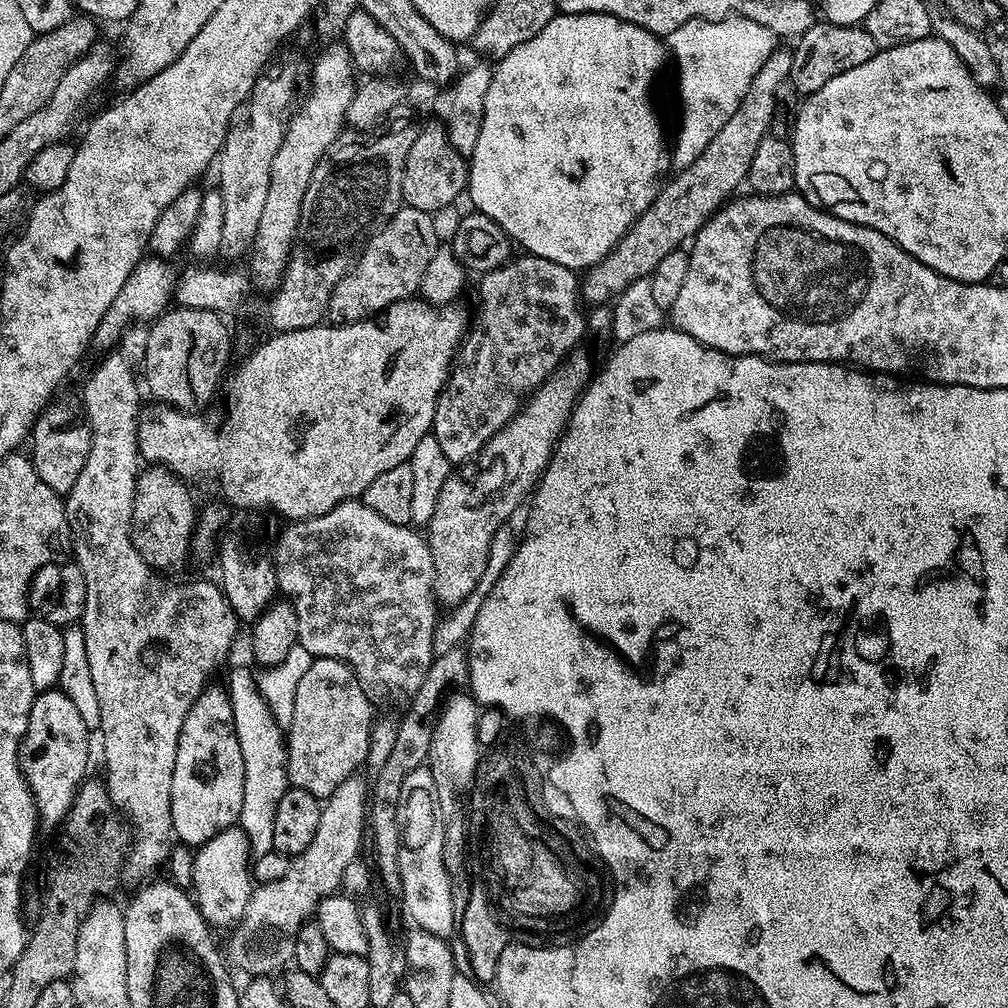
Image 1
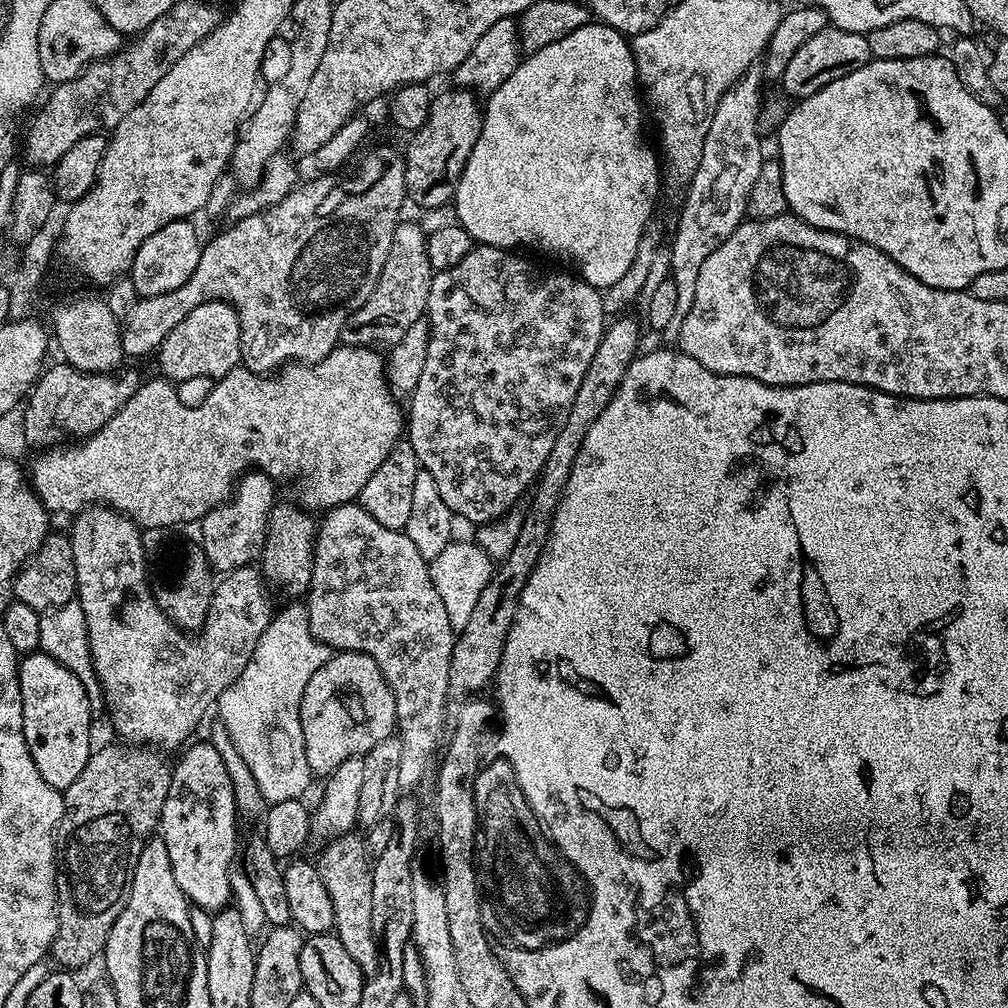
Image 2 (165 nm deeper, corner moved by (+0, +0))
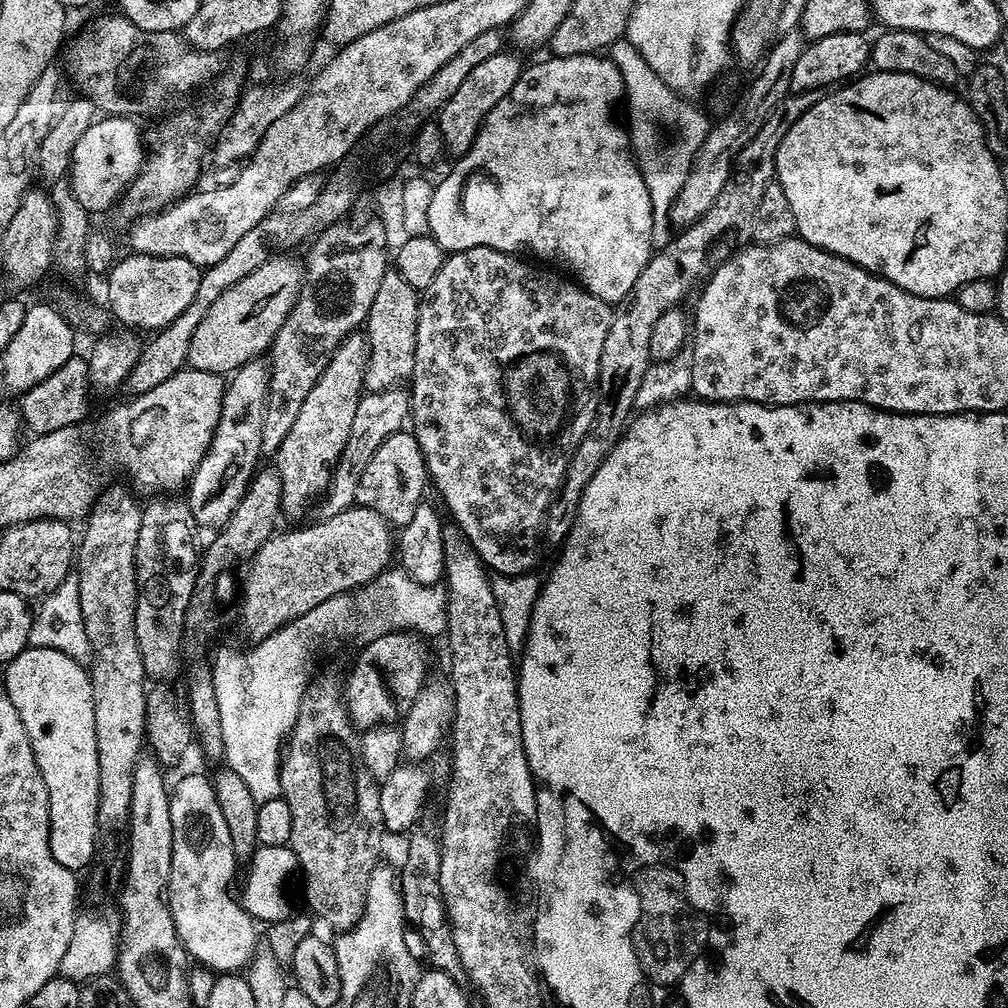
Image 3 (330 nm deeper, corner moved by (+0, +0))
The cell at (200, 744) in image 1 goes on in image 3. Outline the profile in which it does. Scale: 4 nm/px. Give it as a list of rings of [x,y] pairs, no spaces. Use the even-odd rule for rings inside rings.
[[[184,776],[177,782],[176,792],[174,788],[174,794],[169,795],[168,801],[170,802],[170,826],[174,830],[174,850],[172,851],[172,865],[170,866],[170,878],[168,879],[168,887],[166,889],[166,899],[168,901],[168,908],[174,918],[174,926],[176,927],[178,938],[184,944],[185,952],[188,953],[189,957],[191,957],[197,965],[211,969],[212,972],[216,974],[239,973],[241,970],[247,969],[248,964],[252,961],[252,955],[258,943],[258,937],[256,937],[258,924],[257,921],[248,915],[248,911],[245,910],[239,899],[237,899],[233,893],[232,896],[228,893],[228,887],[232,884],[232,875],[236,872],[238,861],[234,854],[234,846],[230,842],[230,829],[226,826],[226,818],[222,818],[222,806],[218,806],[216,785],[209,777],[207,780],[204,776]]]

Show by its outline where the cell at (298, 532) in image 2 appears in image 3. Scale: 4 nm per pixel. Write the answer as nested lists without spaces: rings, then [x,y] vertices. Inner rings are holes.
[[[357,330],[332,351],[318,382],[314,382],[314,390],[306,394],[306,402],[302,402],[302,410],[298,410],[294,426],[290,426],[290,434],[282,438],[282,446],[274,453],[274,467],[282,482],[280,511],[285,517],[298,519],[312,500],[314,504],[328,491],[332,470],[350,438],[350,426],[354,423],[354,410],[358,410],[367,368],[368,338]]]

